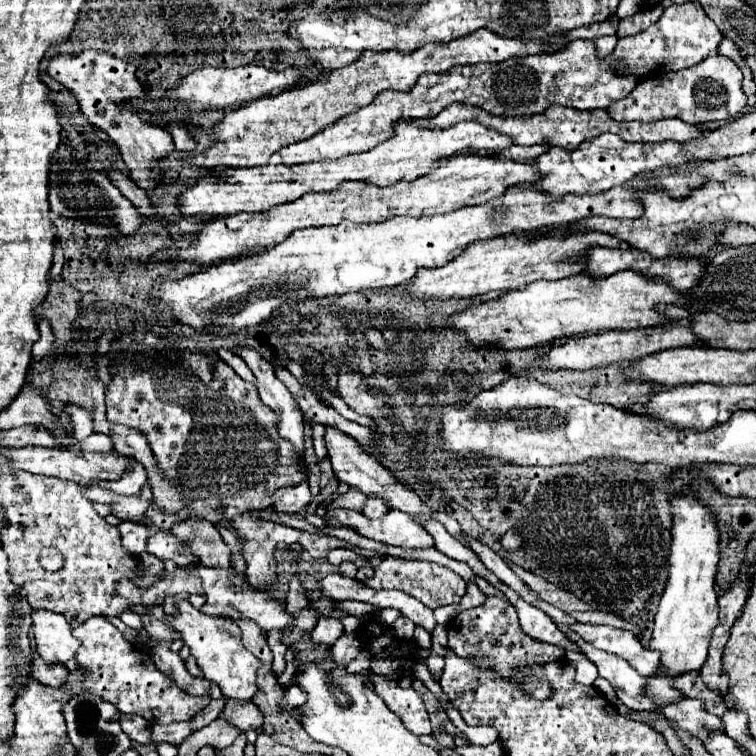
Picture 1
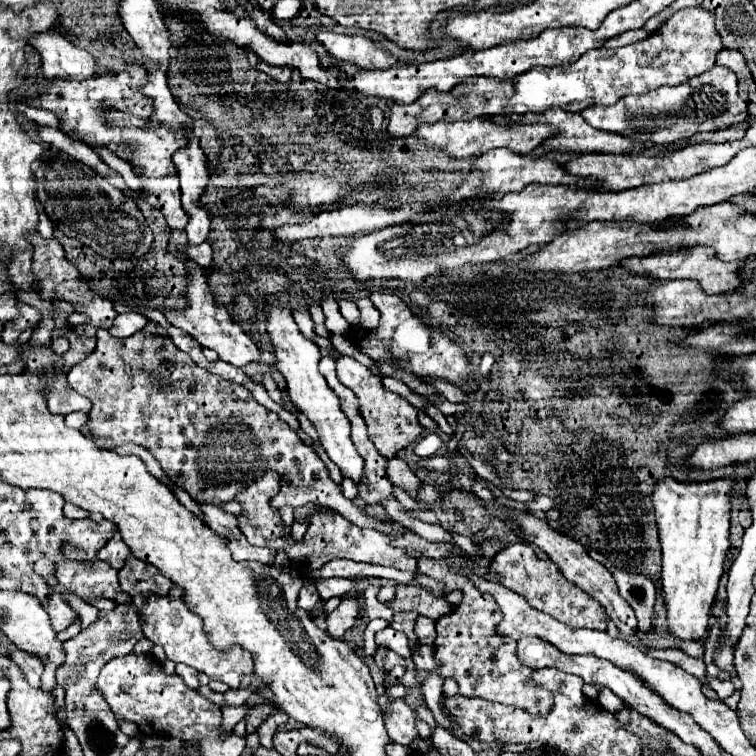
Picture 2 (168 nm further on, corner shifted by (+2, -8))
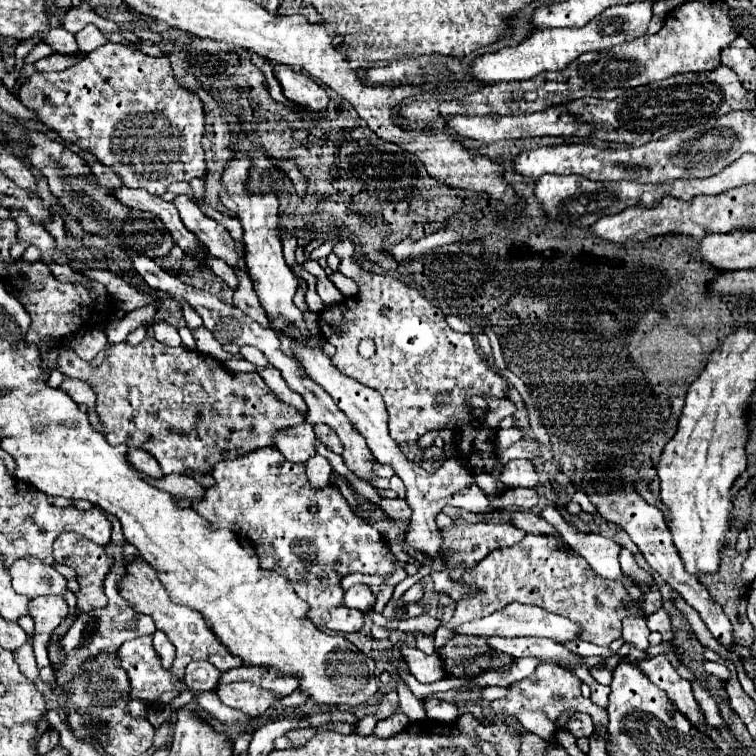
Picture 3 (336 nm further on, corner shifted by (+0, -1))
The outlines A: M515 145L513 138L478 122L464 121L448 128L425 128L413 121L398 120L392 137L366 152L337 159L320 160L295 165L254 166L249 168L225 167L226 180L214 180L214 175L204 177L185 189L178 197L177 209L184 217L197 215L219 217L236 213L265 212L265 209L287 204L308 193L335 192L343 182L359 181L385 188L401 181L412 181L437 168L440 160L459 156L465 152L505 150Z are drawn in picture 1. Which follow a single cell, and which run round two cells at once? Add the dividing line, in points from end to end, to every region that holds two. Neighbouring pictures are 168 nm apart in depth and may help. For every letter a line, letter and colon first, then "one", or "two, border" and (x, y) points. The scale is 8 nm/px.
A: one

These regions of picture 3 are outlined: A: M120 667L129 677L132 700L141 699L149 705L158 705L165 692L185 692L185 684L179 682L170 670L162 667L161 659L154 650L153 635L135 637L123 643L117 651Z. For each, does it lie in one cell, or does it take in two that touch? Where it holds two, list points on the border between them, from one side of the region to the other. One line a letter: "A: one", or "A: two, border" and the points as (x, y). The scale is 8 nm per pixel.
A: one

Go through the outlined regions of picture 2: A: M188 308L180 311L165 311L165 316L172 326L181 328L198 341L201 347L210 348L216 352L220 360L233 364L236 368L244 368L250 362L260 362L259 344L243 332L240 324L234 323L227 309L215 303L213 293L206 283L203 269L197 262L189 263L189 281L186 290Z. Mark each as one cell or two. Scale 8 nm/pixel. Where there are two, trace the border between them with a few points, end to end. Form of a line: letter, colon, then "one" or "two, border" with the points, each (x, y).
A: one

